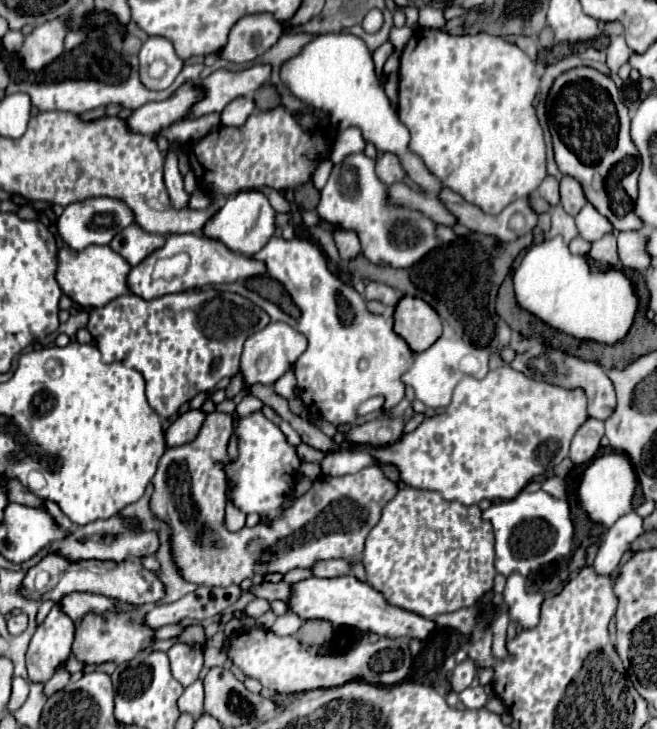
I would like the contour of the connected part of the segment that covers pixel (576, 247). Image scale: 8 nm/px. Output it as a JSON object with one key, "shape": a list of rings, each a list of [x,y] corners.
{"shape":[[[576,236],[576,238],[570,242],[570,252],[572,252],[572,254],[580,254],[580,256],[584,256],[584,254],[588,254],[590,246],[592,246],[592,244],[590,244],[588,240]]]}

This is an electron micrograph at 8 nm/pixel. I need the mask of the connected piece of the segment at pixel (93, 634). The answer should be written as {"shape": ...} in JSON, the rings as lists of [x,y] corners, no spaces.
{"shape":[[[144,608],[126,610],[124,614],[88,614],[84,622],[76,624],[76,638],[72,650],[76,650],[76,658],[86,664],[102,664],[102,662],[122,664],[138,656],[146,646],[150,646],[152,634],[154,630],[148,630],[148,626],[144,626]]]}

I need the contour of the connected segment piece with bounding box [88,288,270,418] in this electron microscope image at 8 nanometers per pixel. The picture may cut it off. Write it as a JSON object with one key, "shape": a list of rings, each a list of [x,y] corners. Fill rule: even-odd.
{"shape":[[[214,288],[194,290],[194,292],[180,292],[180,294],[166,294],[154,298],[152,302],[144,302],[134,294],[124,294],[114,298],[102,308],[94,308],[88,320],[88,332],[96,340],[98,350],[106,364],[120,362],[128,368],[138,370],[146,380],[146,396],[150,406],[162,416],[170,418],[178,412],[180,406],[190,402],[196,394],[212,390],[220,380],[234,378],[238,374],[240,364],[240,350],[246,338],[254,332],[254,324],[258,322],[258,330],[262,330],[270,318],[268,314],[258,308],[254,302],[240,294],[232,292],[218,292]]]}

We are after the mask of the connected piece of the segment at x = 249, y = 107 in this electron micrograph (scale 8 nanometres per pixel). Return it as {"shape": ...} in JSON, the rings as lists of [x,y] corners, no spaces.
{"shape":[[[240,96],[240,98],[234,98],[222,112],[220,112],[220,122],[222,126],[242,126],[248,116],[254,112],[254,100],[250,96]]]}

